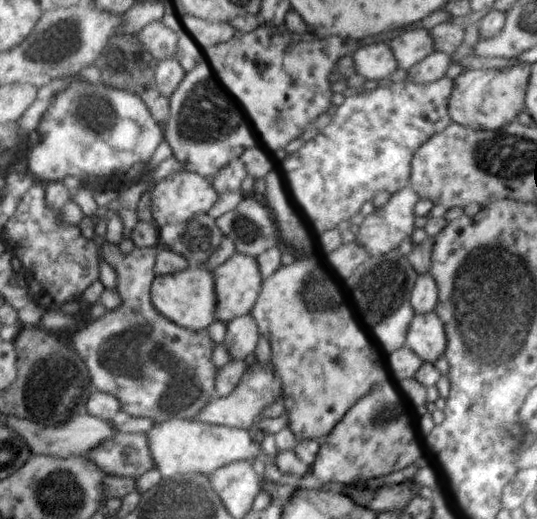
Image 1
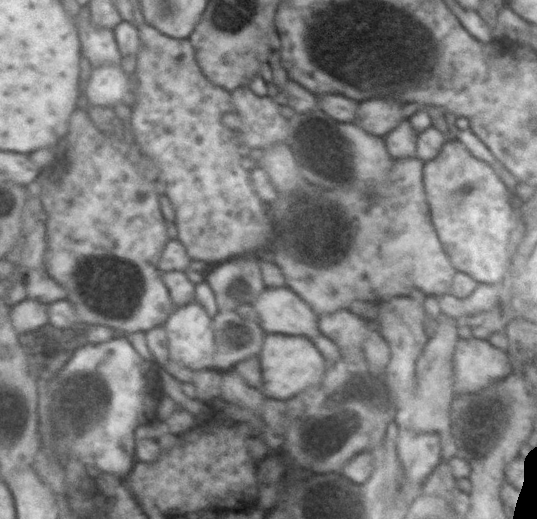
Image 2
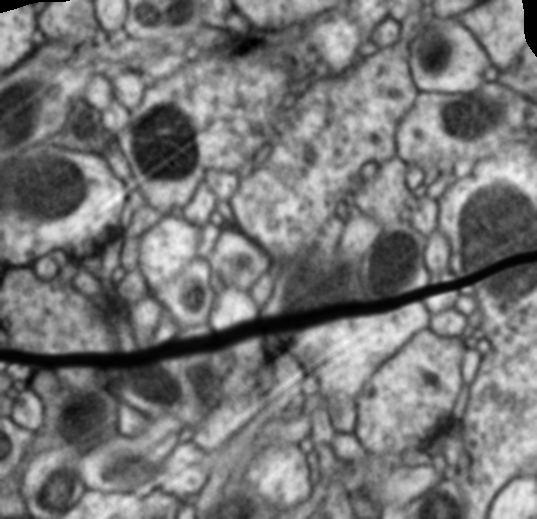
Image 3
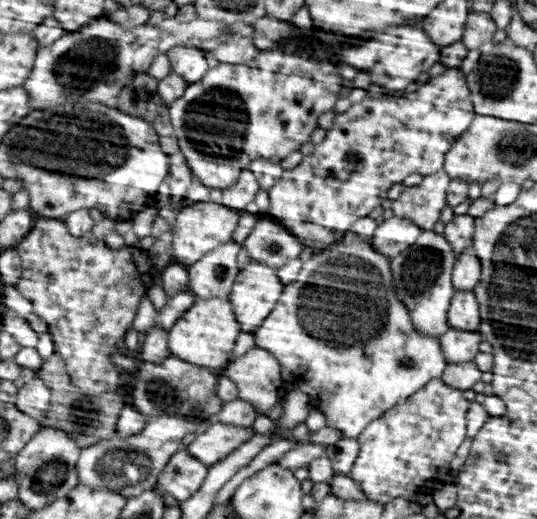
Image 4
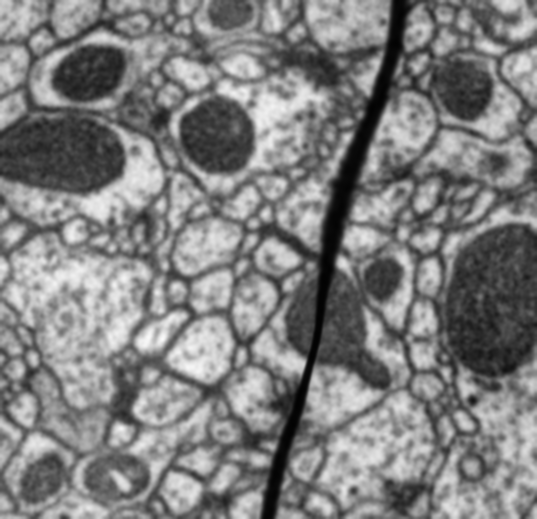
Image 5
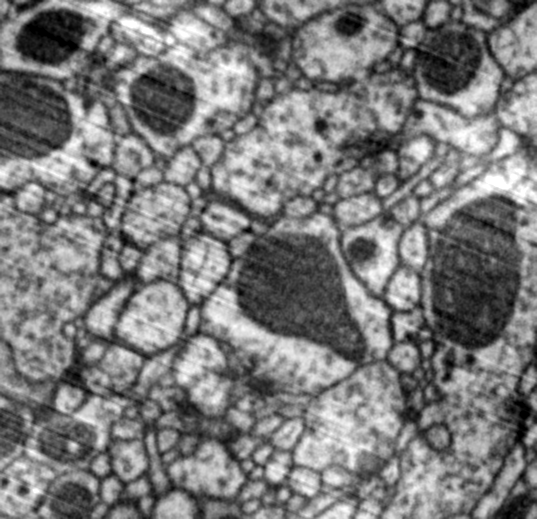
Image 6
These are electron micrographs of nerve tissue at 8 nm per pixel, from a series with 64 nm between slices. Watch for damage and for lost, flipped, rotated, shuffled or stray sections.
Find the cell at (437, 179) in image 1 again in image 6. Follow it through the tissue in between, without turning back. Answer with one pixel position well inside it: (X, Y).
(476, 137)

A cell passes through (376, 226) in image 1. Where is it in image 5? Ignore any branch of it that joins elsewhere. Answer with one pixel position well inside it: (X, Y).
(380, 210)

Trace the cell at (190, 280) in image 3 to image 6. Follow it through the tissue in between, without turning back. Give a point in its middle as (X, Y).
(162, 260)

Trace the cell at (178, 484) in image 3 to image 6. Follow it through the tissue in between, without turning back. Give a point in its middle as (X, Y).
(128, 459)

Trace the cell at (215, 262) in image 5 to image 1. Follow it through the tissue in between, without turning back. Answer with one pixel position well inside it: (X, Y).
(176, 199)

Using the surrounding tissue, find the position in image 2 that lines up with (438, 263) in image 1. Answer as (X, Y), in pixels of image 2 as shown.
(318, 88)

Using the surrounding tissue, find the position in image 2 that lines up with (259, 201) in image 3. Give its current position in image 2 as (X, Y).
(201, 232)

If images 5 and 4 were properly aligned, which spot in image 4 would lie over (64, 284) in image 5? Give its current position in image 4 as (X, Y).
(70, 272)

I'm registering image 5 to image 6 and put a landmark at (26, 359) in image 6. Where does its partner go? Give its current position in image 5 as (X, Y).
(75, 393)

